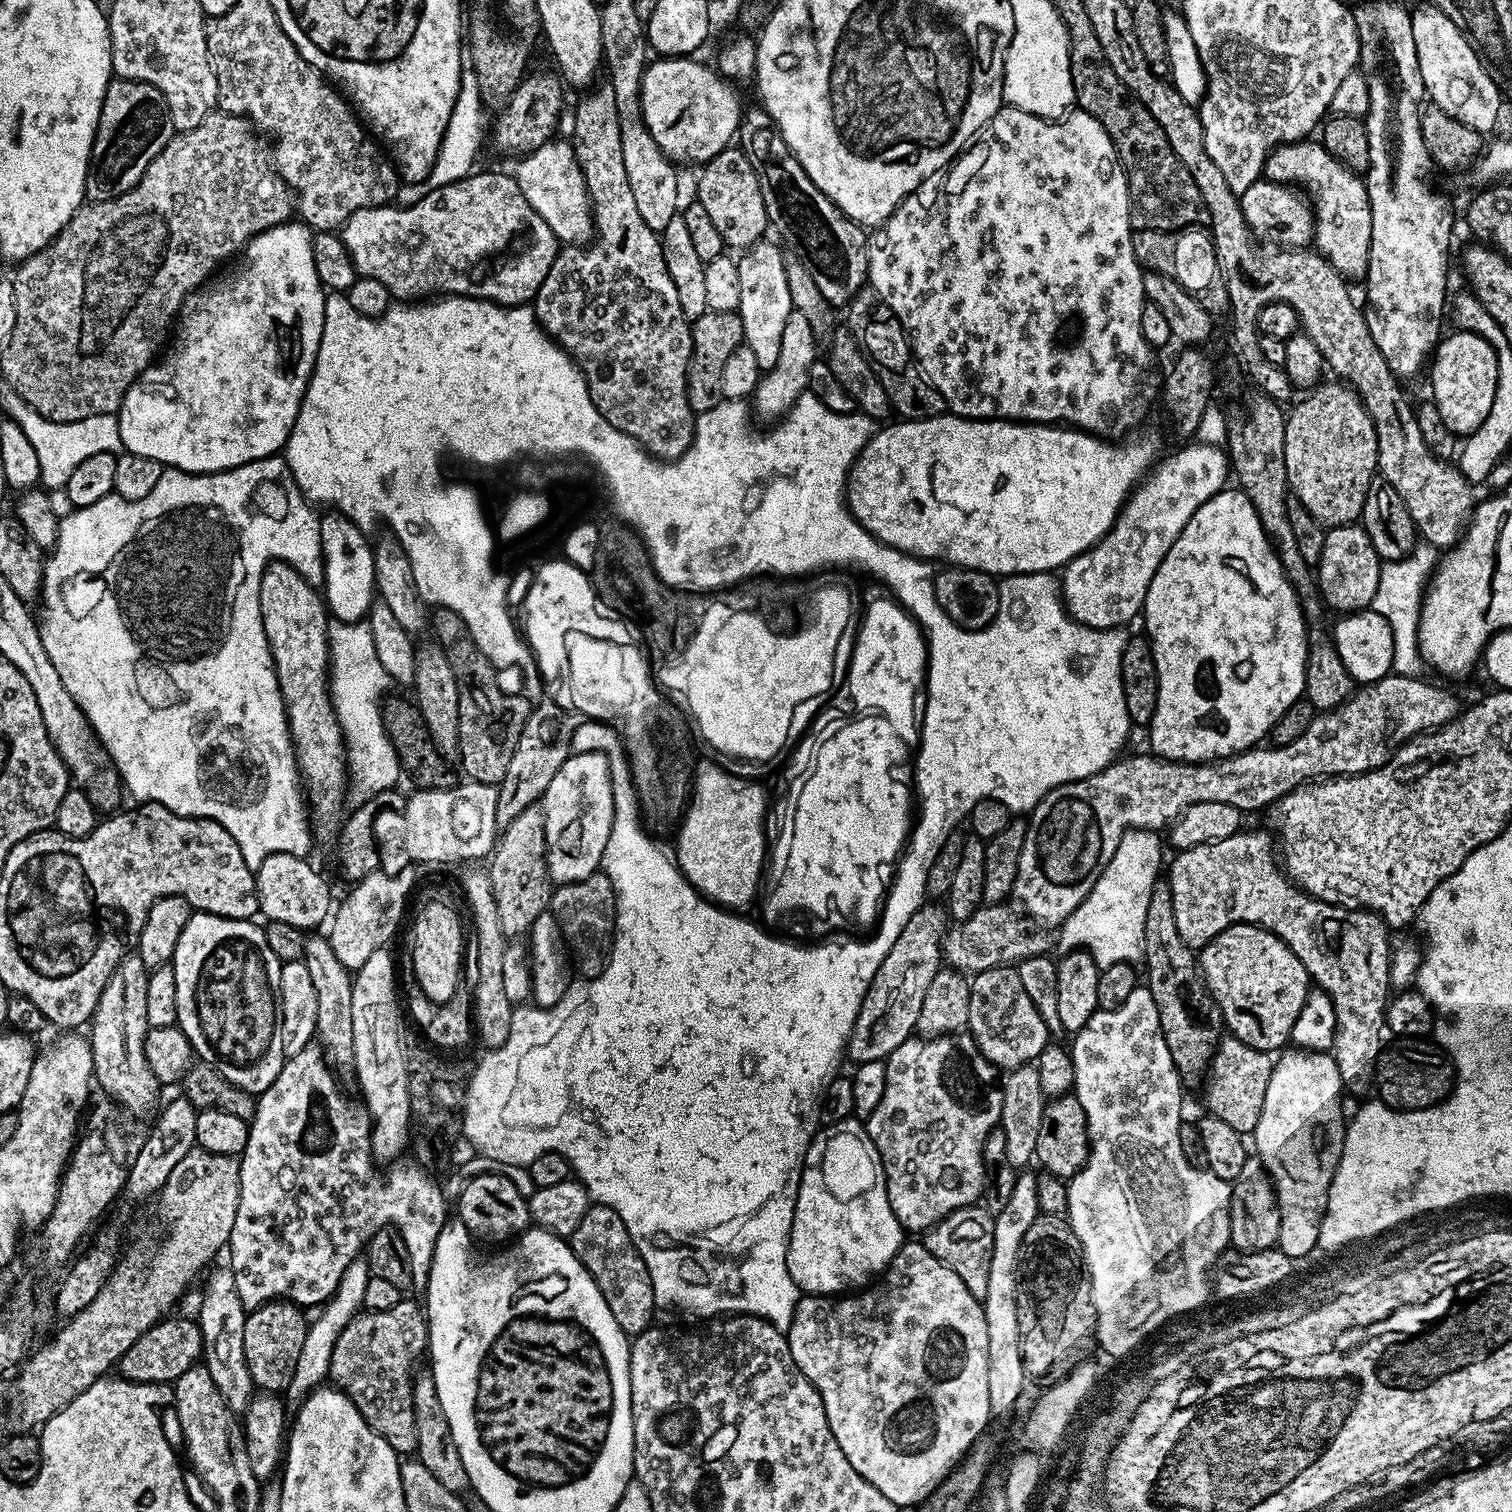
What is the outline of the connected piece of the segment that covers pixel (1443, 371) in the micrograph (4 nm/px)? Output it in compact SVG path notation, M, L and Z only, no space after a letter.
M1456 330L1453 336L1445 335L1443 339L1437 343L1434 349L1434 355L1430 360L1430 368L1432 364L1432 396L1431 399L1438 406L1438 414L1442 414L1442 422L1446 422L1446 426L1450 426L1450 430L1455 432L1457 437L1464 438L1471 434L1479 433L1480 429L1483 428L1484 423L1493 415L1494 409L1498 404L1498 389L1500 383L1498 382L1498 358L1496 357L1496 351L1494 346L1490 346L1490 342L1486 342L1486 338L1482 338L1477 332L1469 332L1467 330Z

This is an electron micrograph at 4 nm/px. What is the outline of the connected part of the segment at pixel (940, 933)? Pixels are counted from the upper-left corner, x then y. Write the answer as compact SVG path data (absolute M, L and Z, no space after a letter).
M925 902L912 915L910 922L902 926L902 934L898 934L894 946L890 946L890 954L882 958L882 966L878 966L878 974L874 974L868 993L864 995L846 1049L847 1059L852 1060L851 1063L884 1061L916 1032L926 990L930 990L934 974L938 974L942 967L942 945L946 940L947 924L950 924L947 911L939 903Z

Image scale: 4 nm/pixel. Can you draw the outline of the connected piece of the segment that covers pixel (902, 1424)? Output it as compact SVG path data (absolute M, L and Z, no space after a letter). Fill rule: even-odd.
M923 1242L901 1244L898 1254L894 1254L879 1279L855 1294L844 1294L836 1299L830 1296L801 1295L796 1301L794 1318L786 1335L790 1354L798 1370L806 1374L806 1378L822 1398L830 1430L834 1438L838 1438L838 1446L842 1446L846 1462L850 1462L850 1466L854 1466L854 1470L862 1474L862 1478L866 1478L866 1482L870 1482L874 1490L882 1490L882 1494L886 1494L886 1498L890 1498L890 1502L894 1502L897 1509L904 1510L911 1504L923 1504L924 1499L950 1474L950 1470L964 1459L972 1445L985 1435L984 1427L987 1426L988 1420L993 1419L990 1393L986 1387L986 1318L983 1303L976 1300L970 1290L966 1290L966 1282L962 1282L962 1278L958 1278L958 1274L954 1274L950 1266L946 1266L941 1260L934 1258L930 1250L926 1250Z

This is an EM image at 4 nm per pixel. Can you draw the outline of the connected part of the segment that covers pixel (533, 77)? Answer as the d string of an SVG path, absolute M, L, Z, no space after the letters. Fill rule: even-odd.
M548 72L527 73L519 86L507 99L508 106L502 111L490 130L490 138L502 152L527 154L553 139L557 133L558 118L564 107L564 90L561 79Z

